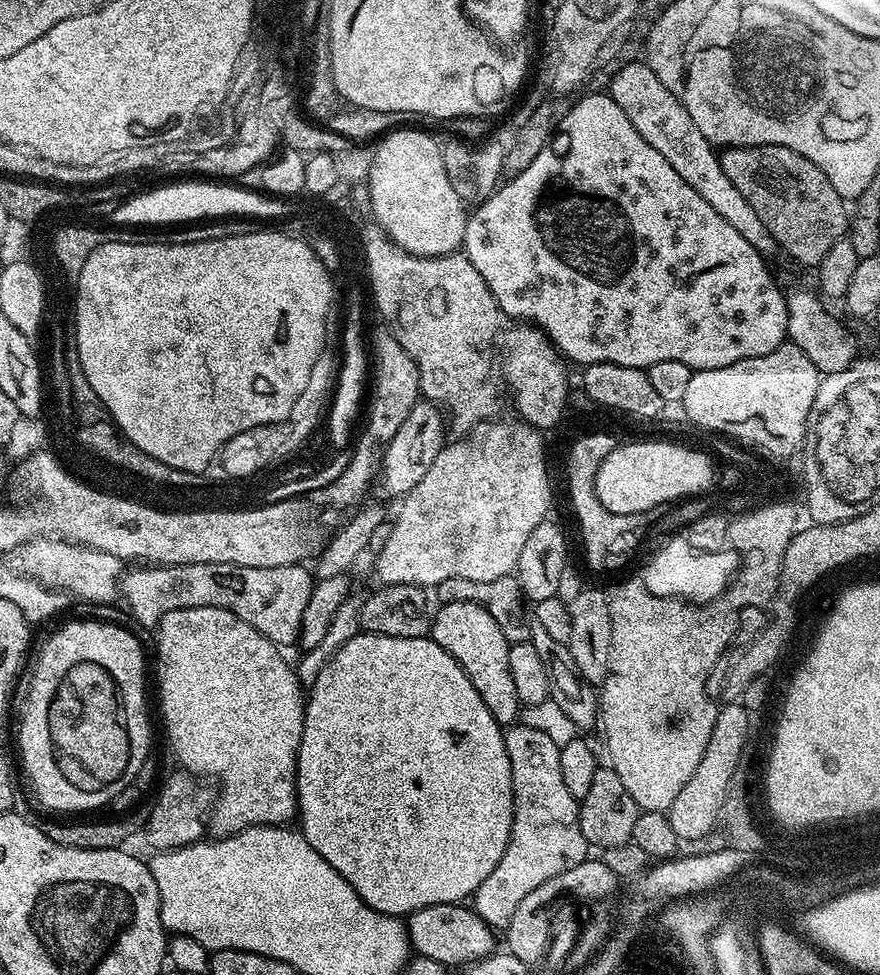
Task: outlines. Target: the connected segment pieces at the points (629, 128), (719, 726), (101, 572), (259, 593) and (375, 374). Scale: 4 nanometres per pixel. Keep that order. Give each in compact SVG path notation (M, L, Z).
M602 94L602 96L584 96L573 108L571 105L565 111L564 115L561 116L560 123L556 125L556 131L548 139L548 145L542 150L542 154L538 154L538 158L534 158L534 162L530 162L530 166L526 166L526 170L522 170L507 182L501 183L500 187L496 189L495 194L488 200L485 200L473 212L476 213L473 216L471 213L464 225L464 242L462 245L464 255L467 256L469 262L474 266L474 270L478 270L478 274L482 274L482 282L486 282L490 294L494 294L496 305L500 308L501 313L505 317L513 316L513 321L527 322L539 328L548 337L548 341L556 347L557 353L565 361L571 362L573 360L574 363L580 364L579 366L587 366L589 364L617 364L618 366L630 366L631 368L642 368L645 370L650 366L654 366L654 362L686 362L686 366L690 366L694 370L702 368L725 368L739 360L758 358L762 354L770 354L770 350L774 350L778 345L785 343L788 335L788 307L784 301L785 293L783 291L780 292L775 278L772 277L771 270L764 265L766 264L765 257L761 256L758 250L750 246L750 243L746 242L746 239L742 238L741 234L738 234L726 222L725 218L722 218L701 195L696 194L678 176L674 167L670 166L669 162L666 162L666 159L662 158L657 150L654 150L654 147L650 146L650 143L646 142L645 138L642 138L642 135L638 134L638 131L630 124L630 119L626 118L626 114L622 112L622 108L608 94Z
M728 702L717 711L714 730L710 734L710 742L706 742L706 750L702 762L698 762L698 770L690 774L690 782L682 786L678 798L668 807L666 813L670 826L674 826L674 834L681 842L693 842L713 830L718 819L718 810L727 798L730 780L740 761L745 759L744 747L750 741L747 728L747 714L743 703Z
M38 536L17 549L17 567L20 572L33 578L52 590L67 592L75 599L82 599L94 604L106 604L120 592L123 561L106 551L88 548L84 545L72 545L68 540L56 537Z
M226 562L136 566L133 572L123 573L122 600L128 603L133 618L149 630L155 629L170 610L210 606L230 610L274 645L295 645L300 639L302 614L314 585L313 573L304 567L300 562L273 568L234 566Z
M380 326L372 342L370 338L370 387L366 392L369 434L381 442L392 440L394 434L398 434L398 426L406 422L406 414L414 410L420 399L420 379L410 354L402 350L398 338L387 327Z

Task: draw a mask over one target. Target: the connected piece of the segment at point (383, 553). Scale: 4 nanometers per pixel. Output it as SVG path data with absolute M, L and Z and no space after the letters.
M493 418L476 424L463 438L445 443L434 458L434 466L426 470L426 478L399 501L396 520L391 521L392 533L386 546L375 553L376 576L381 585L416 584L425 590L446 582L446 578L470 578L470 582L494 582L494 578L511 576L522 555L522 546L534 526L549 515L552 484L548 481L548 460L544 457L544 440L531 424L511 424Z

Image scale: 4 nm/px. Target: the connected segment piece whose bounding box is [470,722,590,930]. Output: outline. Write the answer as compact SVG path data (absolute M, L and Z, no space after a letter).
M517 722L505 731L506 758L510 758L510 778L512 779L512 829L506 850L502 858L498 858L498 866L486 874L486 878L470 897L471 907L494 930L507 929L510 918L514 918L514 910L528 897L533 890L538 890L542 882L550 882L550 878L558 878L558 874L566 874L566 870L574 870L583 860L589 859L590 845L582 834L580 825L580 805L566 790L562 779L562 766L558 763L560 745L555 744L550 734L542 734L542 730L534 730L534 726Z

